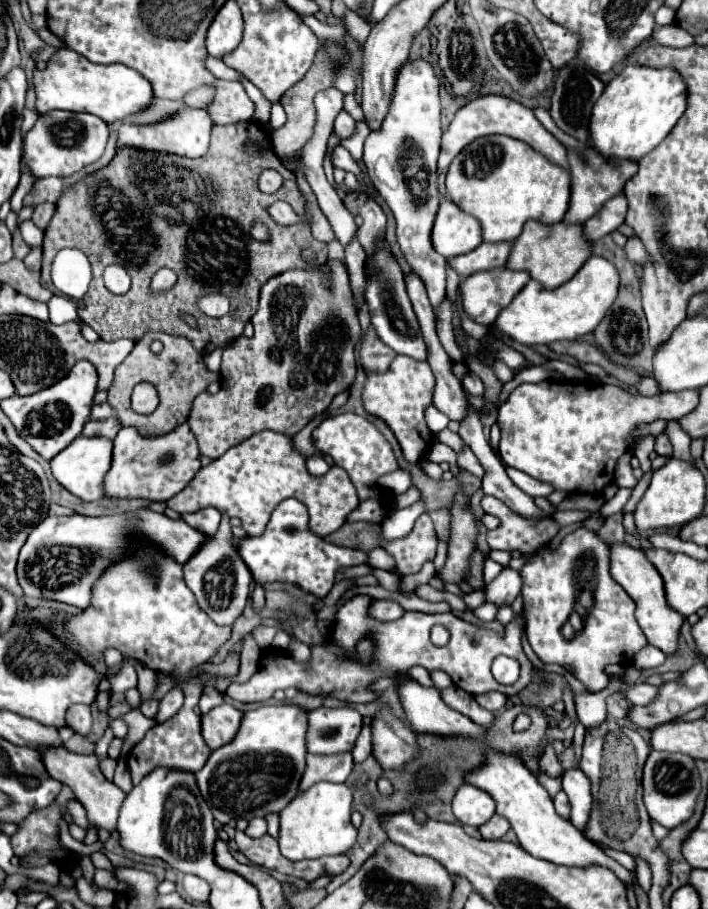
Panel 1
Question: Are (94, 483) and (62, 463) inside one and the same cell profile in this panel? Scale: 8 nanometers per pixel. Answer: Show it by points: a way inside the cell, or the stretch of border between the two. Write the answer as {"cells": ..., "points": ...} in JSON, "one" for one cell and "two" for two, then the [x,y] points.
{"cells":"one","points":[[79,472]]}

